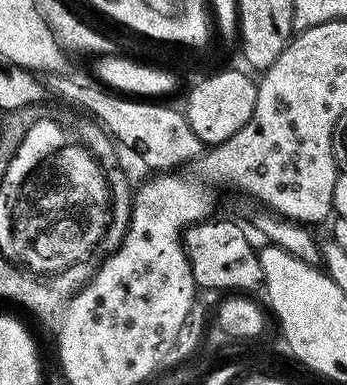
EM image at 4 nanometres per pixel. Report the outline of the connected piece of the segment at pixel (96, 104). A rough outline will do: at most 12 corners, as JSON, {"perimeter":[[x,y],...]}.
{"perimeter":[[47,74],[49,92],[102,121],[149,170],[197,160],[177,108]]}

